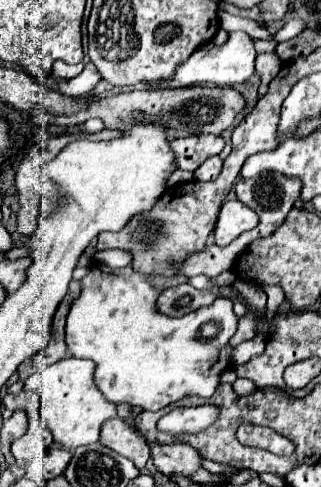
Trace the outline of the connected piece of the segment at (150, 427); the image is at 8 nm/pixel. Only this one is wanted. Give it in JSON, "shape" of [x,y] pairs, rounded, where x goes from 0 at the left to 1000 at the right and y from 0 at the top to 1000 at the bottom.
{"shape":[[[511,838],[505,846],[436,846],[417,858],[417,875],[467,903],[467,908],[492,908],[492,912],[536,912],[542,899],[511,891],[511,887],[486,887],[486,867],[505,850],[517,850],[523,838]]]}

